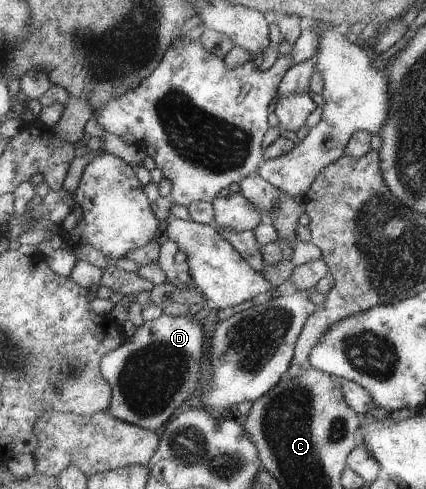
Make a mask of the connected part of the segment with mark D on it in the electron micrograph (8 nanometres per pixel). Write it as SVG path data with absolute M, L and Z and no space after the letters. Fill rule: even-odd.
M163 314L153 321L145 321L136 332L128 337L126 344L104 355L101 362L102 374L113 388L110 412L130 424L147 428L152 432L160 430L171 420L172 414L182 406L185 400L195 396L194 391L200 384L202 370L212 368L210 356L210 337L202 330L201 316L171 316Z

